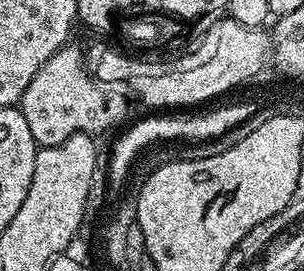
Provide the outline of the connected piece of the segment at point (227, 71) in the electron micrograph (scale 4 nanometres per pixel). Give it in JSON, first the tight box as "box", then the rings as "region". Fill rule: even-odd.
{"box":[130,18,270,109],"region":[[[225,18],[223,22],[221,22],[221,29],[222,29],[222,41],[221,44],[218,46],[218,53],[215,54],[213,58],[209,62],[204,62],[201,66],[195,67],[195,69],[187,68],[182,72],[172,71],[170,73],[165,73],[158,77],[138,77],[137,79],[131,80],[130,87],[132,87],[132,91],[134,94],[137,95],[138,98],[144,99],[144,103],[148,107],[192,107],[188,109],[196,109],[199,103],[208,103],[211,104],[213,101],[211,99],[216,99],[219,95],[224,95],[227,91],[232,91],[235,87],[243,88],[245,86],[246,77],[248,75],[252,75],[256,68],[260,67],[261,60],[264,60],[265,57],[265,48],[270,43],[270,35],[267,30],[261,29],[259,27],[247,27],[246,25],[238,24],[232,18]]]}

